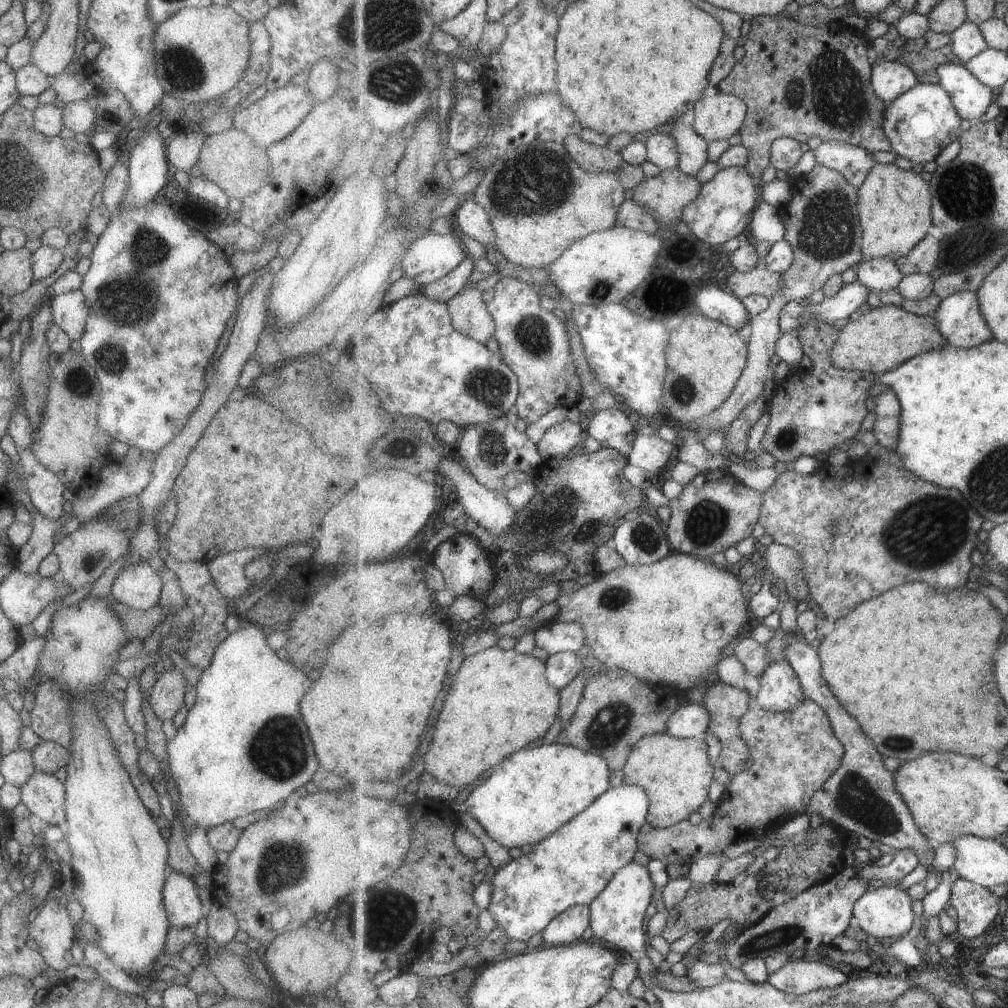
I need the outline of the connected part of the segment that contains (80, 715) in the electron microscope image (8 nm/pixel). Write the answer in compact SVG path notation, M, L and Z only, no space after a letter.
M109 596L80 599L76 603L65 606L59 603L51 617L45 642L39 652L37 677L41 684L59 686L61 694L67 700L67 720L71 722L71 746L69 758L65 766L64 780L65 820L67 820L67 842L71 848L69 862L73 884L73 896L83 906L85 918L95 927L99 938L97 946L101 954L105 954L111 962L138 982L146 981L146 976L156 965L157 956L164 952L165 934L170 924L168 915L161 900L161 888L165 882L168 864L168 846L161 837L154 818L143 806L141 799L127 770L121 766L115 746L107 736L107 730L99 718L95 702L89 694L112 686L109 684L109 673L113 672L113 664L119 662L118 651L125 646L131 636L131 626L122 628L121 620L111 609Z

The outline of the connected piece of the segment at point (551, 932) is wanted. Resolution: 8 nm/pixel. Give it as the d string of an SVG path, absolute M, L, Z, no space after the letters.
M577 904L571 906L546 926L542 932L542 938L551 946L569 945L573 944L573 942L581 941L583 932L591 924L591 917L592 910L590 905Z

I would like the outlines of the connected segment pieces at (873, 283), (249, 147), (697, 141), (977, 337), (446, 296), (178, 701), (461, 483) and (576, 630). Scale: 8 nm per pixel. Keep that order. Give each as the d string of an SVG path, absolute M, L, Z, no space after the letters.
M885 257L863 260L855 267L857 279L870 290L888 291L897 289L905 274L894 259Z
M237 130L207 134L199 158L187 174L189 178L201 176L205 180L211 180L228 198L242 199L263 186L267 178L267 152L265 148L257 148L247 134L239 134Z
M672 124L668 130L679 144L681 152L679 168L685 174L697 176L703 170L703 166L709 162L710 142L705 140L703 136L699 136L693 125L675 126Z
M957 292L942 299L933 316L948 347L973 348L995 339L982 314L977 292Z
M468 255L453 272L424 287L422 292L425 298L448 303L454 296L461 294L465 288L470 287L469 278L473 274L474 266L475 255Z
M176 667L157 674L151 690L149 704L151 710L162 722L171 722L175 712L183 706L183 696L188 682Z
M451 454L441 460L439 476L447 476L455 482L460 504L476 522L491 528L493 534L507 534L511 530L517 512L508 496L481 486L475 476L463 471L463 466Z
M559 622L542 626L536 632L537 647L549 655L561 652L577 652L587 644L587 632L579 622Z

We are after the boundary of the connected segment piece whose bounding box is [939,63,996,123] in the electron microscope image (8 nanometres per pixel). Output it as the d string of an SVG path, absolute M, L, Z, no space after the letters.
M947 63L939 68L940 83L951 95L959 116L971 123L983 118L995 102L993 88L981 82L966 65Z

